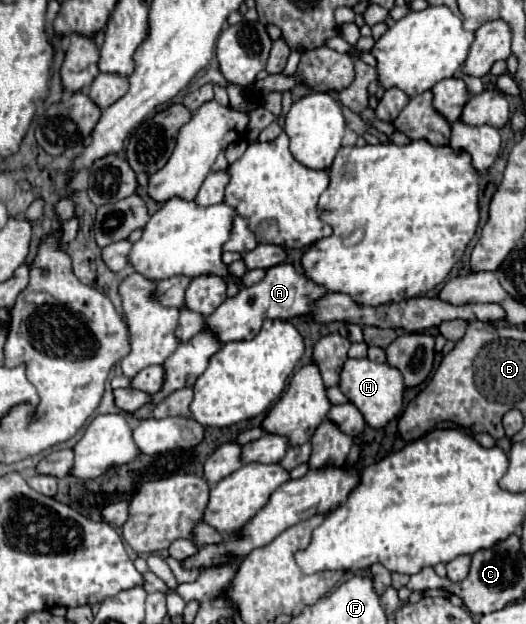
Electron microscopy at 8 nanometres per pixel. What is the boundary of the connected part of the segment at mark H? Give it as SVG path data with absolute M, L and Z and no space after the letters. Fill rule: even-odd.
M348 359L340 373L338 387L348 397L348 401L358 407L366 425L374 429L384 427L390 419L394 419L402 411L402 399L406 387L400 371L386 363L374 363L370 359Z

